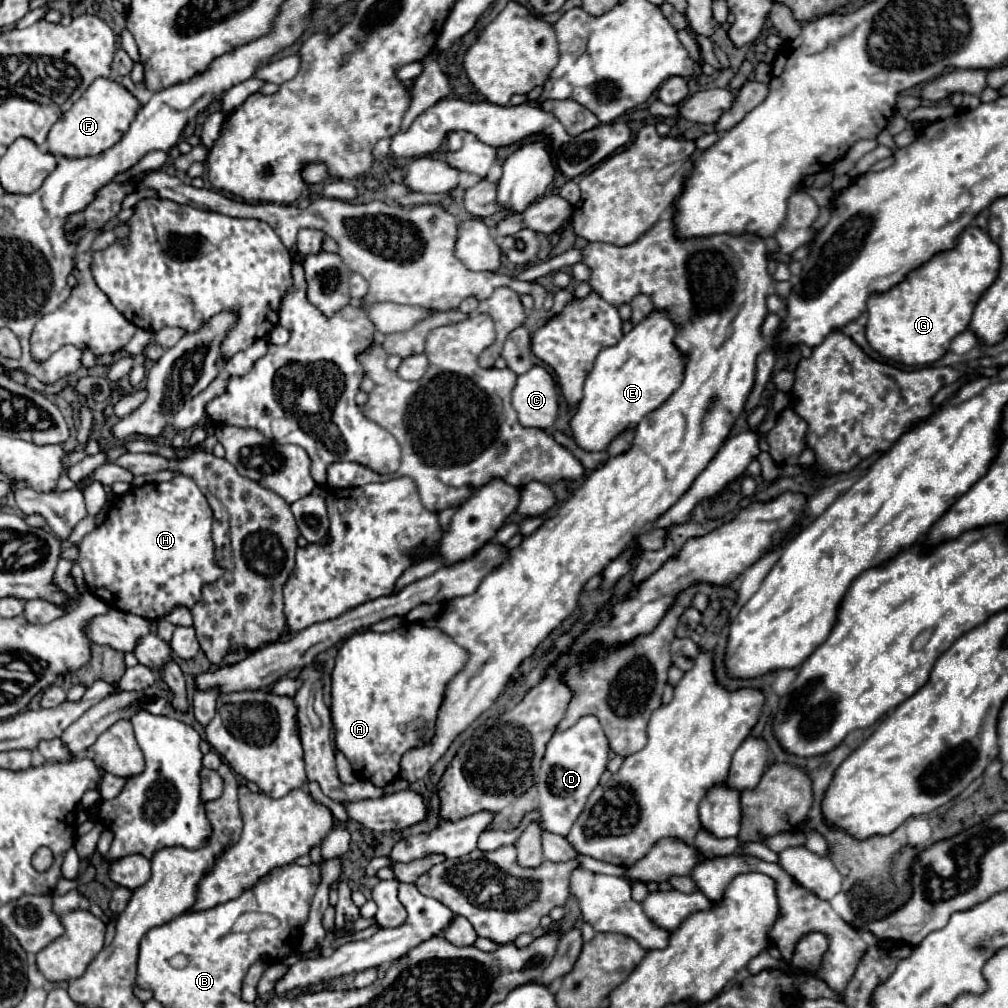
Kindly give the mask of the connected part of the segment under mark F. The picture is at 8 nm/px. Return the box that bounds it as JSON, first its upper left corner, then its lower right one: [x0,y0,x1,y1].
[46,79,140,157]

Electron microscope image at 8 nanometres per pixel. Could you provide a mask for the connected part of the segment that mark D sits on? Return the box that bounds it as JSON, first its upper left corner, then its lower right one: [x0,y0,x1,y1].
[536,715,608,837]

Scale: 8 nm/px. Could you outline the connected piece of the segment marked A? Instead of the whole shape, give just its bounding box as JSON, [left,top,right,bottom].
[332,623,466,785]

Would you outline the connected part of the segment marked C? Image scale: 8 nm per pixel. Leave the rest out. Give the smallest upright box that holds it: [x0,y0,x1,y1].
[512,365,558,427]

